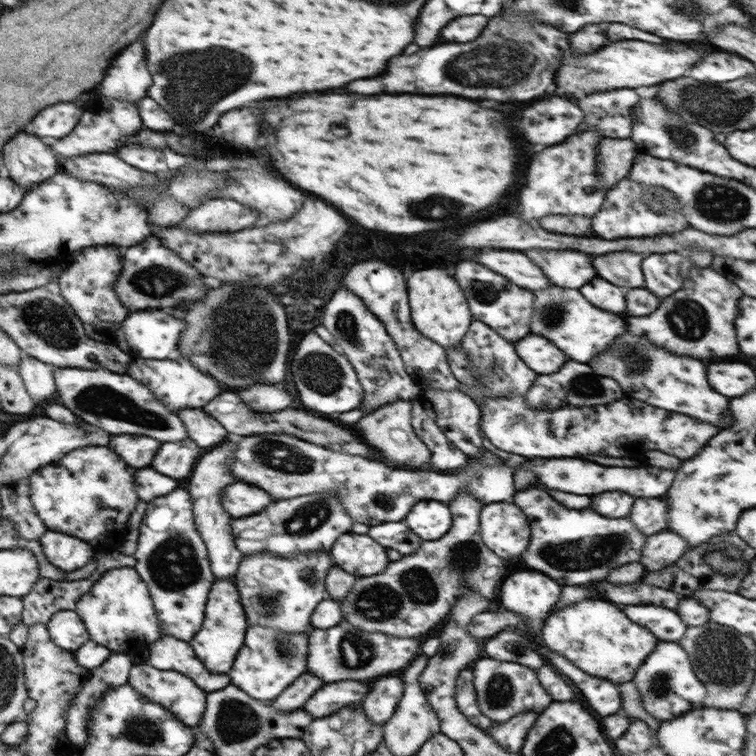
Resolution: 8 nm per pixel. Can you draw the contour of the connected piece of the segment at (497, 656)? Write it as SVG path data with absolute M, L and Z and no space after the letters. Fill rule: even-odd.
M500 632L482 645L484 646L482 655L494 660L516 662L535 670L548 664L547 660L544 662L543 656L540 660L540 654L536 652L535 644L529 636L520 636L514 632Z

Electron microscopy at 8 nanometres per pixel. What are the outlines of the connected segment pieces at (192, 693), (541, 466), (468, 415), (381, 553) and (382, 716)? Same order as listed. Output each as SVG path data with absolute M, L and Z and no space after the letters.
M138 663L130 669L127 682L133 685L139 693L148 697L148 700L169 709L184 724L193 728L203 722L208 706L208 693L185 673L159 669L148 663Z
M560 458L560 460L526 460L520 466L514 468L528 468L534 472L534 476L548 488L556 488L562 492L572 492L572 494L586 494L594 496L600 492L628 492L630 496L642 496L642 498L656 498L664 496L674 480L674 470L662 470L662 468L620 468L620 466L600 466L596 462L580 460L580 458Z
M423 388L420 396L433 405L439 430L467 457L478 456L482 450L480 435L481 410L474 399L456 390Z
M349 533L340 535L332 545L332 562L357 577L380 574L388 566L387 549L370 535Z
M391 673L370 681L370 690L364 698L363 708L372 724L384 726L394 714L404 692L400 675Z

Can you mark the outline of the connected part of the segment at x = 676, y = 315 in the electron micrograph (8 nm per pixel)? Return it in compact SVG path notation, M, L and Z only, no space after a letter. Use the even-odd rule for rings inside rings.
M693 265L680 290L661 299L654 314L628 320L632 336L644 336L651 344L674 352L676 356L694 356L696 360L714 360L738 354L734 318L738 316L738 300L744 291L712 266L701 268ZM686 310L686 312L682 312ZM692 336L692 340L688 340Z

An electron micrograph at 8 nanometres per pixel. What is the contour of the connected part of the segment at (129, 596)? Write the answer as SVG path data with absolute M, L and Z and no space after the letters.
M135 567L110 569L76 602L75 611L84 622L90 640L114 653L124 653L133 644L150 646L161 637L162 627L150 596L147 584Z

